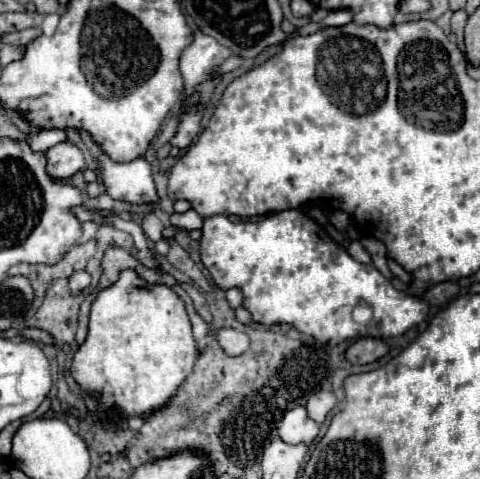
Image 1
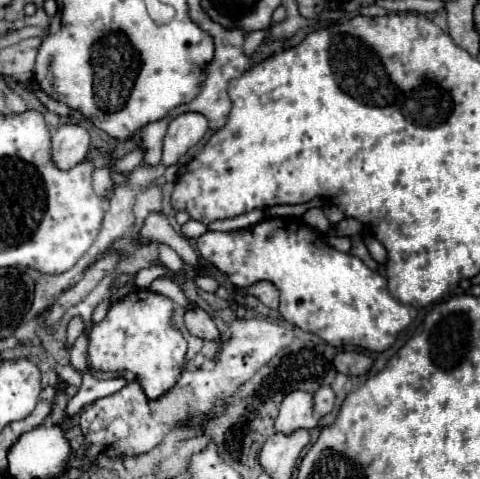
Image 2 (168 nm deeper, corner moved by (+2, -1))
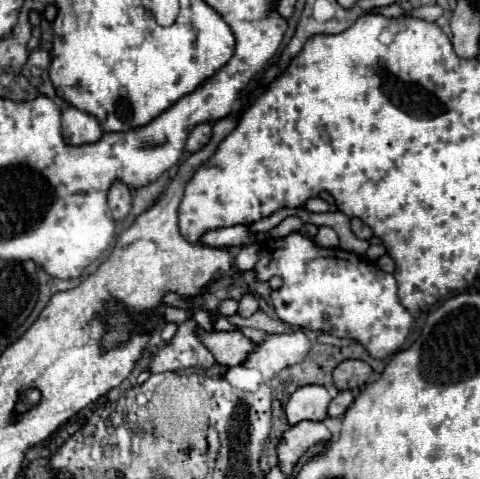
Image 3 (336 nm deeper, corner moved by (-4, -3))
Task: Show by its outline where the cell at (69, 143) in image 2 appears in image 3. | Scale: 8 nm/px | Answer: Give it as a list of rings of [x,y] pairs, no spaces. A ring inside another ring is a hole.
[[[70,106],[62,112],[62,136],[70,146],[82,146],[100,140],[102,130],[94,116]]]

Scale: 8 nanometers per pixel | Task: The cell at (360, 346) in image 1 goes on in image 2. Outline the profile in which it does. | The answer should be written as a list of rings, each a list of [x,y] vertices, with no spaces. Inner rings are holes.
[[[340,352],[334,356],[334,368],[346,376],[366,374],[372,368],[372,358],[364,352]]]

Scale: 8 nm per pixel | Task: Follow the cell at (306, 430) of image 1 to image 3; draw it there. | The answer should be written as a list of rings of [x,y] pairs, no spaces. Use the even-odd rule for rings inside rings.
[[[310,384],[310,386],[302,386],[298,388],[288,404],[286,404],[286,420],[290,426],[302,422],[302,420],[318,420],[322,422],[328,414],[328,404],[330,404],[330,394],[324,386],[316,386],[316,384]]]

